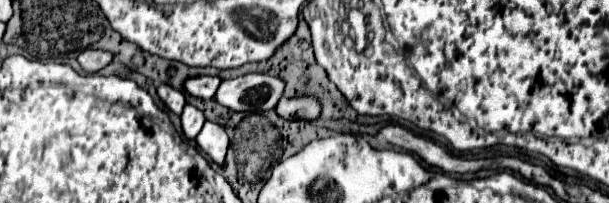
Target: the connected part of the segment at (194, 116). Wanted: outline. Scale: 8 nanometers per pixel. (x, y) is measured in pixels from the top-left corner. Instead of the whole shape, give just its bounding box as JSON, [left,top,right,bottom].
[180,104,206,138]

